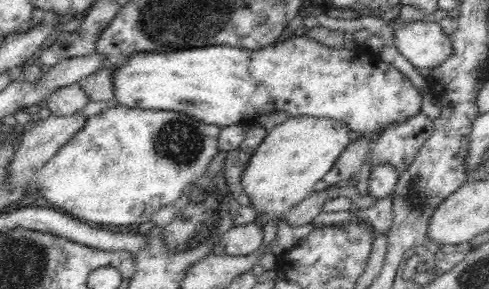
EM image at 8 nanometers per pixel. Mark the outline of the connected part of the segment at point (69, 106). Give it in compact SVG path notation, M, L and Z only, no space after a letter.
M78 84L56 89L44 101L44 106L55 117L72 117L84 109L89 102L88 96Z

